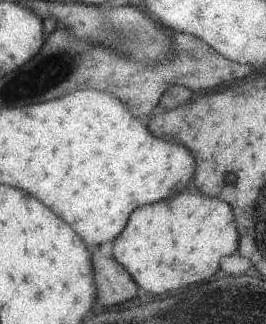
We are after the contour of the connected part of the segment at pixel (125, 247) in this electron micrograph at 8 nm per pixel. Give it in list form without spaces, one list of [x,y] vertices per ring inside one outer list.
[[[182,193],[133,209],[122,231],[112,240],[111,255],[130,274],[141,293],[164,293],[210,279],[218,269],[220,257],[237,250],[238,236],[228,203]]]

